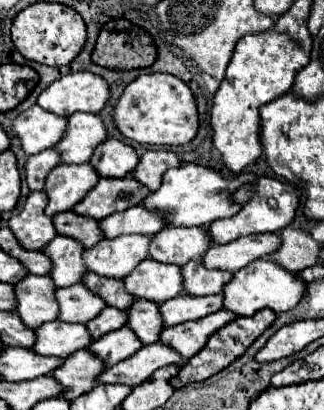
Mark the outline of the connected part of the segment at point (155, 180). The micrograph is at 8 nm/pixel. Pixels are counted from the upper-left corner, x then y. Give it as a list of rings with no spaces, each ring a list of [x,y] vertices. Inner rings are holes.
[[[154,149],[154,151],[146,151],[138,163],[138,167],[134,169],[134,177],[144,183],[146,187],[150,187],[152,191],[158,189],[158,185],[162,183],[162,175],[166,173],[166,169],[170,167],[178,167],[182,165],[180,157],[174,151],[164,151],[164,149]]]

